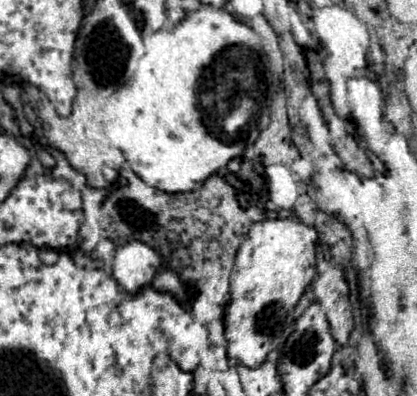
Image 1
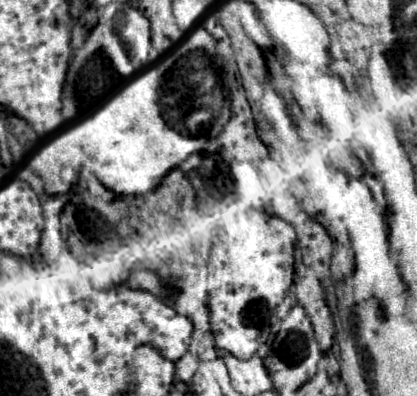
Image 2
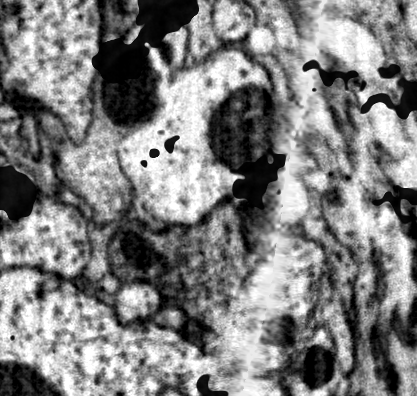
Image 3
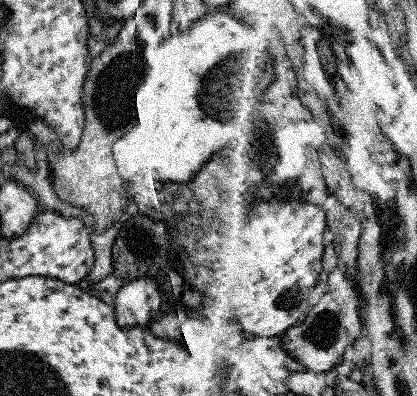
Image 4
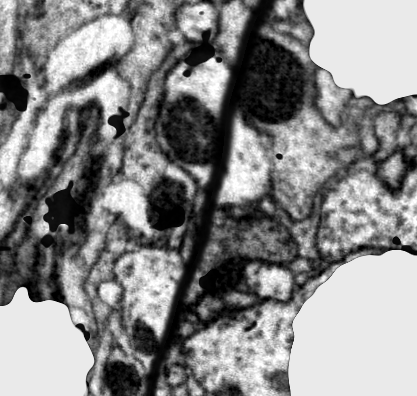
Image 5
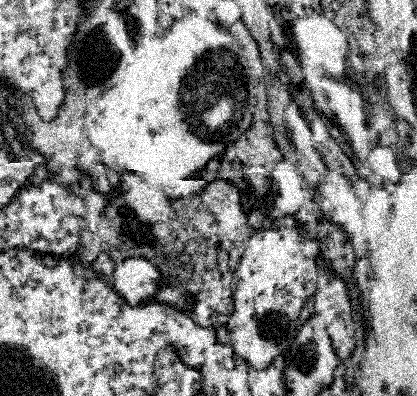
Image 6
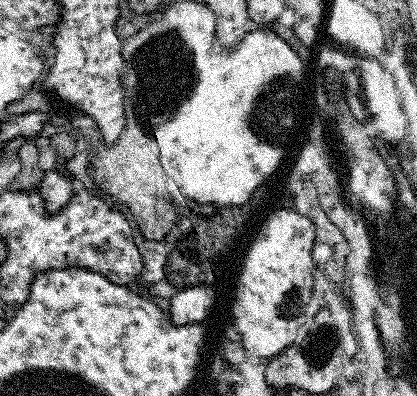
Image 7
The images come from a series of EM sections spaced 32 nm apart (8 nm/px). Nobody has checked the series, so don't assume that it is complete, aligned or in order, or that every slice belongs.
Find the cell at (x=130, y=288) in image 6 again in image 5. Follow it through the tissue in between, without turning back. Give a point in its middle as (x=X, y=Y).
(x=268, y=282)

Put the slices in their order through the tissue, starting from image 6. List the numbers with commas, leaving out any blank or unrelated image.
6, 1, 2, 3, 4, 7, 5

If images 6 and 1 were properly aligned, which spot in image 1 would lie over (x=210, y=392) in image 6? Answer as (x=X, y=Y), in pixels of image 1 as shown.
(x=205, y=393)

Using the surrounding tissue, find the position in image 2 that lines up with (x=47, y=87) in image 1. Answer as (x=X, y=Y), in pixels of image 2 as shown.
(x=36, y=120)

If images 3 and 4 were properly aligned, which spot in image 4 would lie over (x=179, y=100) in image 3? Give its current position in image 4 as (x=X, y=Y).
(x=166, y=65)

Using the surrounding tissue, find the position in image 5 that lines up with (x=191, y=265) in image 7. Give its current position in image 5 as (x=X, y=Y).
(x=270, y=242)

